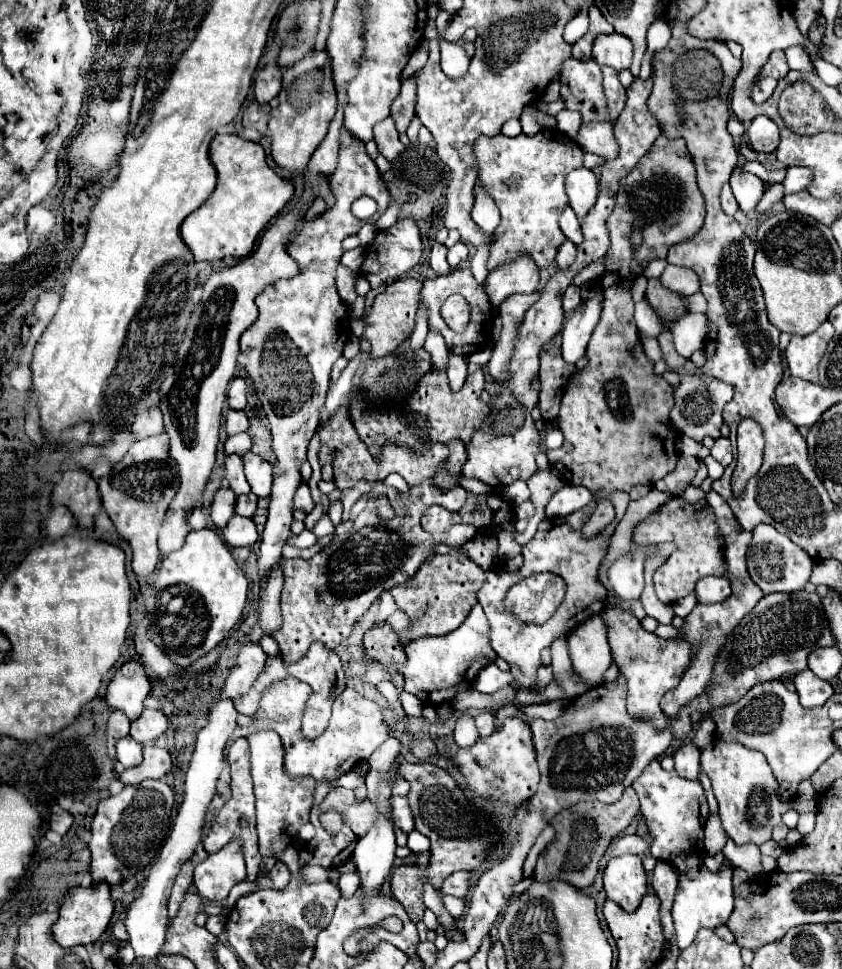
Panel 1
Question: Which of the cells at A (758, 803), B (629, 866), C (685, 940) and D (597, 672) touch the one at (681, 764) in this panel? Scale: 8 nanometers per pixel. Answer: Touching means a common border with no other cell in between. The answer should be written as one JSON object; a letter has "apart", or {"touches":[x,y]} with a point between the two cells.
{"A":{"touches":[699,760]},"B":"apart","C":{"touches":[684,777]},"D":"apart"}

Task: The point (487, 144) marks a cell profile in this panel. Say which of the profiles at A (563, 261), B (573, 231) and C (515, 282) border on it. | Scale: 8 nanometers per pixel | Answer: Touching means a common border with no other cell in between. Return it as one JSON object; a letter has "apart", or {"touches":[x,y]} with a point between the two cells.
{"A":{"touches":[557,249]},"B":{"touches":[559,224]},"C":{"touches":[516,257]}}

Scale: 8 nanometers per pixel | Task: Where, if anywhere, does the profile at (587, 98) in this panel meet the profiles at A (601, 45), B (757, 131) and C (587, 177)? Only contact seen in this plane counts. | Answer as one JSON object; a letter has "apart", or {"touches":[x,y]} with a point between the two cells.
{"A":{"touches":[596,61]},"B":"apart","C":"apart"}

